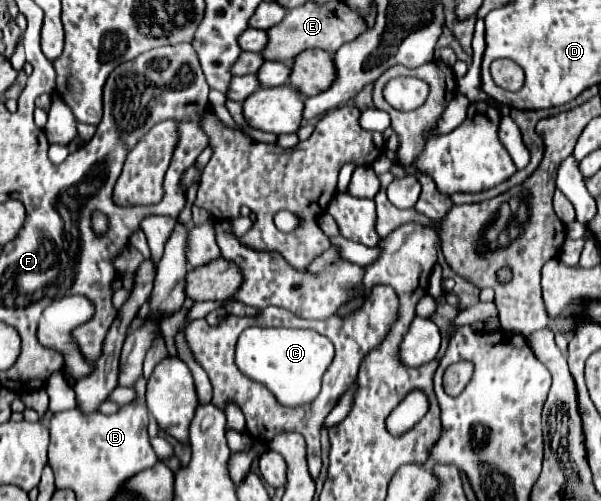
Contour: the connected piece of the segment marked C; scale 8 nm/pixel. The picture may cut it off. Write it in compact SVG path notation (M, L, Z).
M251 326L239 336L235 360L245 376L265 384L283 406L301 406L319 394L321 376L333 360L333 344L313 330Z

